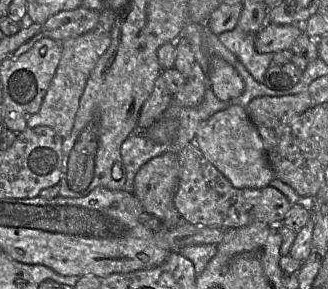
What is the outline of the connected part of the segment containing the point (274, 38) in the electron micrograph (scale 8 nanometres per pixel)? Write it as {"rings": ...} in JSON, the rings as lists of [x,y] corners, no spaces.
{"rings":[[[266,23],[255,34],[254,47],[258,53],[274,54],[291,50],[294,41],[303,33],[301,25],[274,25]]]}

